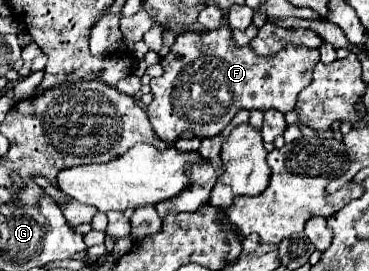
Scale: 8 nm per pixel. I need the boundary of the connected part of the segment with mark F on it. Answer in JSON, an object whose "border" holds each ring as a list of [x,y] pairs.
{"border":[[[226,25],[212,31],[186,31],[176,37],[176,43],[172,45],[170,53],[162,59],[162,67],[164,67],[162,77],[156,77],[150,81],[154,99],[146,107],[146,113],[150,117],[154,133],[170,145],[178,141],[178,137],[184,131],[192,131],[200,139],[214,137],[226,129],[226,125],[234,119],[234,115],[240,109],[248,109],[248,111],[278,109],[280,113],[292,111],[296,105],[298,93],[312,81],[312,69],[318,61],[320,61],[318,49],[308,49],[298,45],[286,45],[276,55],[260,57],[252,53],[250,45],[238,47],[232,39],[232,29]]]}

